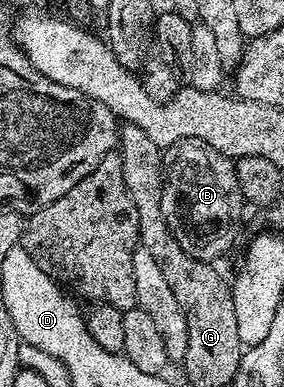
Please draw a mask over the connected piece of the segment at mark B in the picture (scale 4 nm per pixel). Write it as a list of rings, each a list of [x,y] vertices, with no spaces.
[[[184,139],[183,141],[177,141],[176,143],[165,146],[162,149],[162,198],[160,199],[160,207],[164,211],[164,219],[176,239],[176,243],[180,243],[180,247],[184,247],[184,251],[188,251],[188,255],[192,255],[192,259],[200,259],[201,261],[214,263],[217,262],[217,257],[224,256],[234,245],[234,236],[238,233],[238,220],[242,217],[242,207],[244,207],[240,183],[237,182],[234,166],[235,162],[231,158],[225,157],[220,151],[208,147],[198,139]]]

